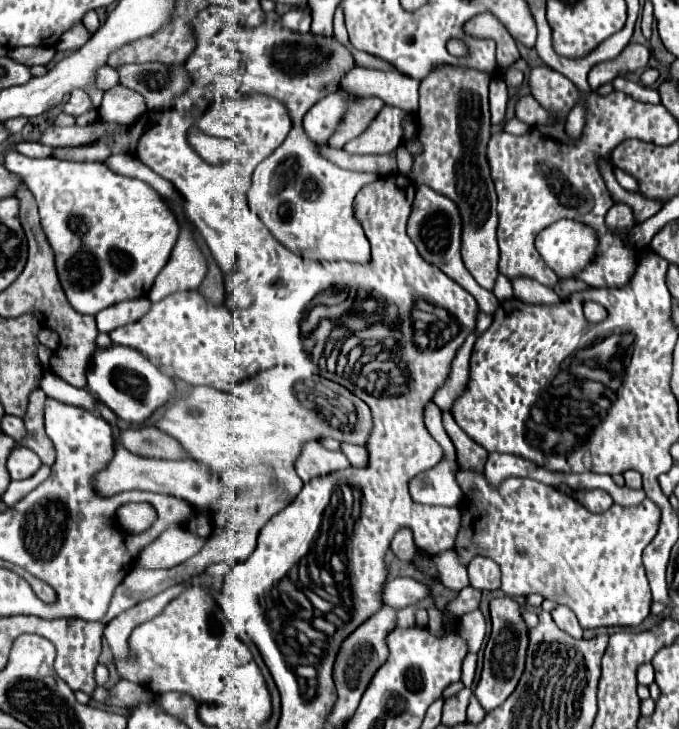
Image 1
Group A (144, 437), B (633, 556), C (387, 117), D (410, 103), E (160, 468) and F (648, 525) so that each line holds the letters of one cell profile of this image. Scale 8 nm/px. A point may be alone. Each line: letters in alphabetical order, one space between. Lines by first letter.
A
B F
C
D
E

